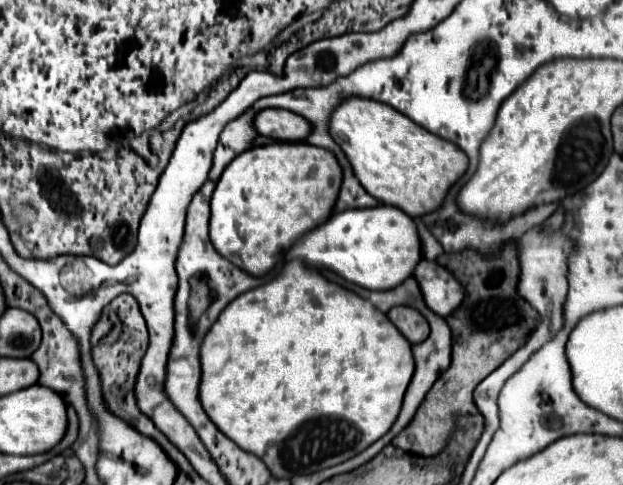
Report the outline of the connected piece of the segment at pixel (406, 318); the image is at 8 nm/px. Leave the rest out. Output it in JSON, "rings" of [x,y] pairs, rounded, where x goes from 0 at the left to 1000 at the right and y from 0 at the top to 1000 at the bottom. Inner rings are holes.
{"rings":[[[650,629],[631,633],[631,637],[624,637],[621,654],[628,658],[628,666],[660,707],[676,707],[682,695],[689,695],[689,666],[685,666],[685,658],[673,641],[660,637],[660,633],[650,633]]]}

